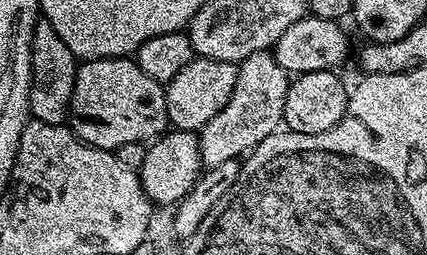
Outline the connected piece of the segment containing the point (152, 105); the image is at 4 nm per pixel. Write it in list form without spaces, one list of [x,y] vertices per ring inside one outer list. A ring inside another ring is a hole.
[[[129,57],[82,61],[77,66],[67,125],[78,139],[97,149],[115,151],[123,143],[152,142],[169,125],[165,85],[143,75],[136,60]]]

